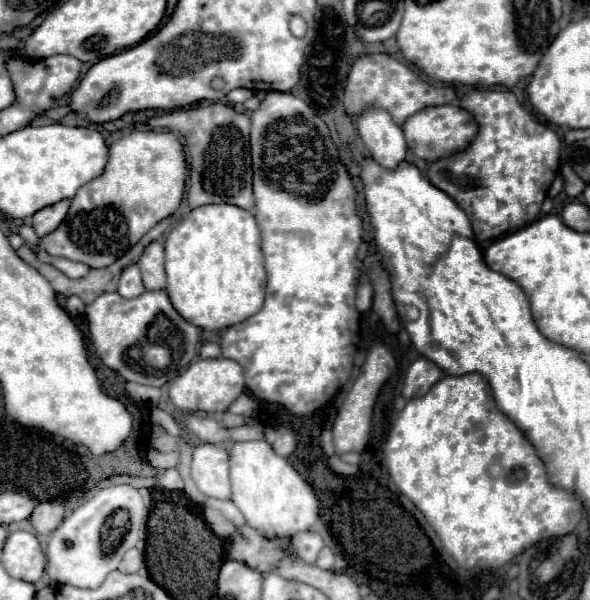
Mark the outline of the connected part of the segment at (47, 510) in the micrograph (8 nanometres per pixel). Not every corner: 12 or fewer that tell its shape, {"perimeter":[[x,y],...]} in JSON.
{"perimeter":[[43,502],[33,510],[31,524],[37,534],[47,536],[65,518],[57,502]]}

